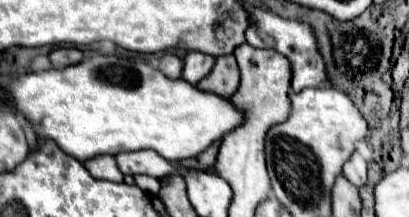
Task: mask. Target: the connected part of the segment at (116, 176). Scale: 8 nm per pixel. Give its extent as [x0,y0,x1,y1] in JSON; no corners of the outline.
[84,158,124,182]

